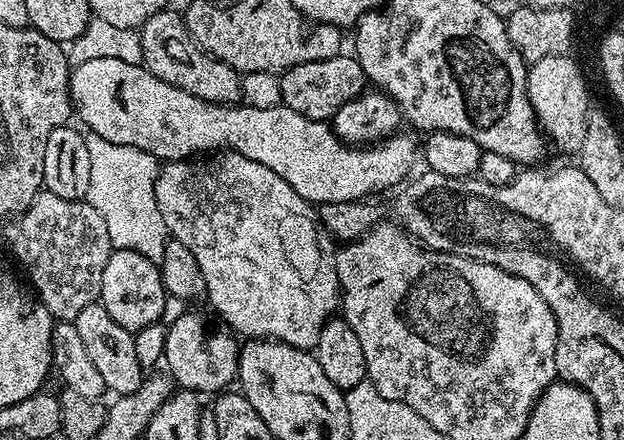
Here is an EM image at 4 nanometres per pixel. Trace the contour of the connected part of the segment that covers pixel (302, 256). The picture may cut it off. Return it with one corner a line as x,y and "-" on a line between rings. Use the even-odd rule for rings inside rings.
220,151
207,159
185,159
167,162
157,172
154,183
154,195
158,199
158,211
162,211
162,219
166,223
169,234
175,240
186,243
190,247
198,267
202,271
202,279
206,283
206,301
212,304
211,312
219,317
233,333
244,339
271,339
282,341
285,345
295,349
315,350
322,327
337,312
338,302
341,300
340,280
336,274
336,250
334,238
320,221
320,214
313,202
306,200
282,175
274,175
270,167
262,167
254,159
246,159
244,155
235,151

